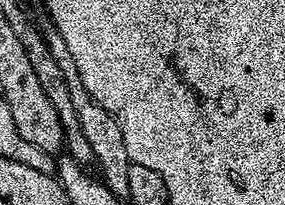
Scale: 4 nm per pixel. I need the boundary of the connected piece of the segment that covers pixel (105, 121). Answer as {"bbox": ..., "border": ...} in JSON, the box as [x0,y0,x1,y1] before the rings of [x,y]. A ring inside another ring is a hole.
{"bbox":[39,21,133,189],"border":[[[44,21],[39,24],[40,31],[44,34],[46,45],[58,61],[58,69],[62,69],[62,77],[66,77],[66,85],[70,88],[70,98],[74,104],[74,109],[78,112],[78,125],[82,125],[82,134],[85,135],[87,143],[90,145],[90,156],[96,159],[96,167],[102,183],[108,187],[118,187],[127,189],[130,174],[130,165],[133,163],[130,153],[126,153],[126,141],[122,141],[122,129],[118,129],[118,121],[102,105],[98,105],[86,93],[86,85],[82,85],[78,67],[74,65],[74,57],[70,57],[70,49],[66,49],[66,41],[62,41],[62,35],[51,21]]]}

